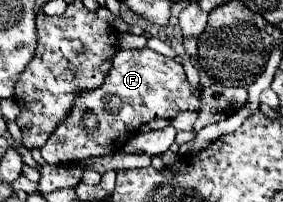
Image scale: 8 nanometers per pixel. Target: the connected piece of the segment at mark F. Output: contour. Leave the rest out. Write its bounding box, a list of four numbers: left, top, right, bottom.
[41,48,199,164]

